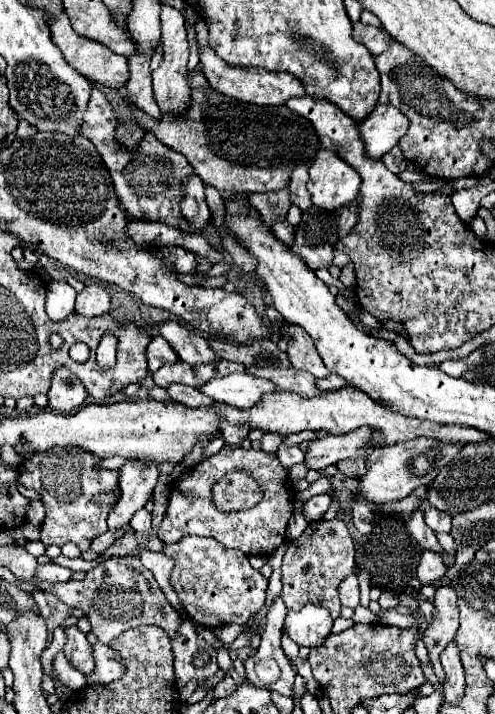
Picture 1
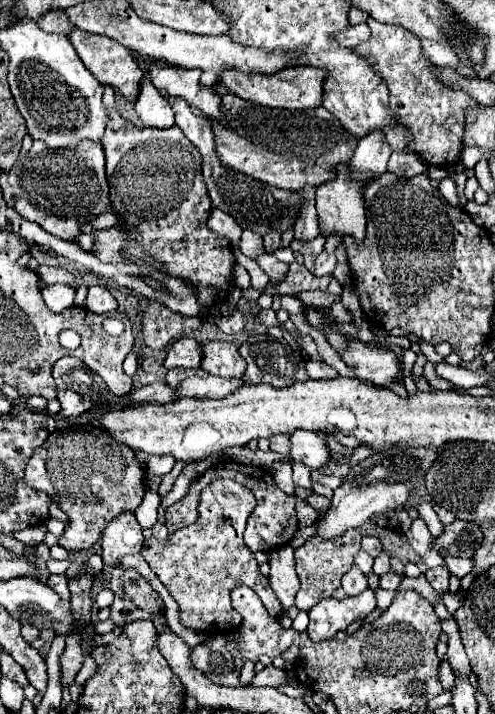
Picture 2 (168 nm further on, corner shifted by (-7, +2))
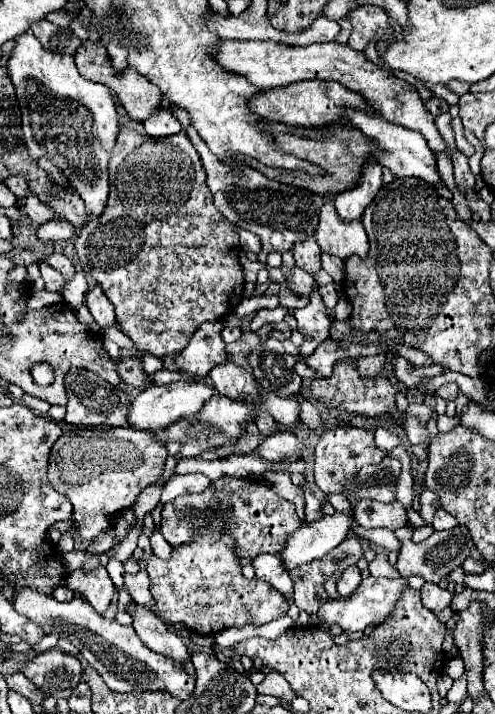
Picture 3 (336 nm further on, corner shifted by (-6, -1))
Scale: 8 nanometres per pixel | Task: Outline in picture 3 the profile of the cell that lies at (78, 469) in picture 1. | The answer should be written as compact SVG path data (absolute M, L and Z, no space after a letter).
M117 427L105 433L93 431L93 433L81 433L73 437L59 437L51 449L49 457L49 483L69 497L73 503L73 517L79 525L77 533L83 539L95 539L99 533L105 533L109 529L111 517L123 509L129 509L137 495L151 483L159 479L159 475L165 469L167 461L167 447L163 443L157 443L153 439L153 431L137 431L133 427Z

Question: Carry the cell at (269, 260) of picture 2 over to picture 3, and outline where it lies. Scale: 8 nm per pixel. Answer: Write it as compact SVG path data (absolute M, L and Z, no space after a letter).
M295 267L293 277L287 279L287 285L289 285L289 289L291 289L293 293L297 293L297 295L311 295L311 287L315 289L313 277L311 277L309 273L301 271L299 267Z

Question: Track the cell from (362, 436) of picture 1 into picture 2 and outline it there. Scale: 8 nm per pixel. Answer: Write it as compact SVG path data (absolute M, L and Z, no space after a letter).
M298 430L294 432L294 436L290 436L290 442L292 442L292 452L290 452L292 460L302 462L312 470L320 470L332 460L326 438L320 434Z

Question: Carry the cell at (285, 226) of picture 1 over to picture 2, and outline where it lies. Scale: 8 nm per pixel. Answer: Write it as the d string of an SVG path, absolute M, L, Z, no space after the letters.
M318 236L318 238L310 240L310 242L292 240L292 242L290 242L290 248L292 248L294 252L302 252L302 254L306 256L306 260L304 260L304 266L306 266L310 273L313 274L314 260L316 260L316 256L322 252L322 248L324 248L324 236Z

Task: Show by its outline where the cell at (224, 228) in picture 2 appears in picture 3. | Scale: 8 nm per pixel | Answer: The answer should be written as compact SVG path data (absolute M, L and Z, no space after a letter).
M237 229L239 237L241 237L241 249L251 251L251 253L259 253L261 251L261 241L257 239L257 235L253 235L251 231L245 229Z

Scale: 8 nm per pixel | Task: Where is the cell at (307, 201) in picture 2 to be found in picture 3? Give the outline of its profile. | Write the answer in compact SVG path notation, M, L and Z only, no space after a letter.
M315 239L295 243L293 255L295 255L297 267L301 267L303 271L309 271L311 275L315 275L321 269L321 249L315 243Z

